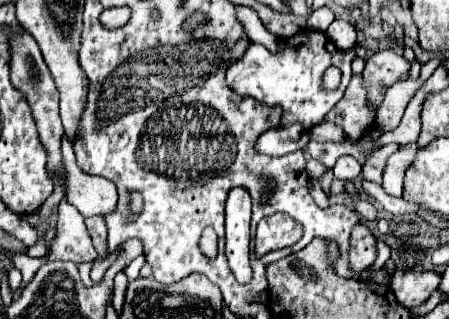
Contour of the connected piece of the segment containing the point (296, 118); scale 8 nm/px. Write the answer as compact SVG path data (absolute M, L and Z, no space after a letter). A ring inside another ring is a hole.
M299 31L293 37L279 37L279 51L271 53L259 43L249 43L245 55L229 65L225 73L225 83L231 91L243 97L253 97L269 107L281 107L281 123L277 129L301 123L307 131L325 121L325 113L343 97L345 87L351 79L351 61L357 57L355 47L341 51L331 43L331 39L321 31ZM327 67L339 67L343 73L341 87L337 91L325 91L321 87L321 75Z

